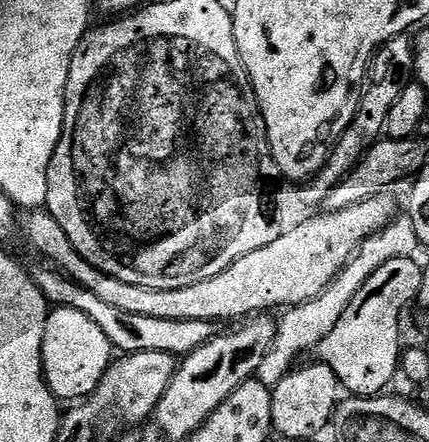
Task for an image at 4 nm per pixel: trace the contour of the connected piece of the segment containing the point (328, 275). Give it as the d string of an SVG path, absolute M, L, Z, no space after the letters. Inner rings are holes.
M389 193L377 194L360 204L352 204L352 208L343 210L332 210L329 212L320 212L316 218L306 218L299 226L283 229L282 235L272 244L267 244L265 248L256 248L256 252L248 252L248 256L240 256L220 276L212 276L212 280L202 280L200 284L192 284L189 288L174 288L172 290L157 290L156 288L140 288L136 284L124 284L124 280L116 280L116 276L108 276L100 272L76 248L72 248L72 240L56 224L56 220L51 216L49 210L39 208L31 210L21 219L20 234L26 237L26 242L38 254L43 254L47 263L53 264L61 270L67 278L71 278L76 284L88 288L99 300L105 303L121 308L124 312L133 312L135 316L156 316L160 320L208 320L225 324L233 318L237 320L246 320L251 316L261 315L263 312L274 312L277 306L281 308L291 308L316 300L333 282L338 273L350 262L350 259L358 253L358 250L364 244L366 238L370 238L379 233L390 222L392 222L399 213L398 206L390 199Z

